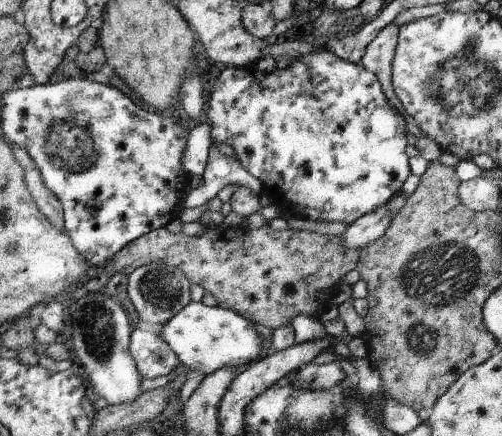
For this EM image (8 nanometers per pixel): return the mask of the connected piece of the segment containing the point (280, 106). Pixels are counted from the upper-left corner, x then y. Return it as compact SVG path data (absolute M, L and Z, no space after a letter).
M331 51L309 53L301 56L300 59L296 57L285 69L277 68L271 73L259 71L255 66L254 68L229 66L221 72L219 78L215 81L212 92L209 96L206 96L206 99L209 99L207 118L211 121L212 142L231 146L235 150L241 166L259 180L265 190L269 187L275 187L275 191L293 193L293 199L303 199L305 205L309 205L309 207L301 207L303 215L300 217L303 219L320 222L342 222L347 225L354 223L357 219L377 211L379 207L385 207L385 203L389 203L393 199L393 195L397 195L397 191L403 187L405 179L411 173L409 171L409 157L405 153L405 147L407 147L407 129L405 129L407 116L403 114L402 110L397 111L395 107L392 107L388 97L384 95L380 80L372 72L367 71L362 64L353 64L339 59Z

